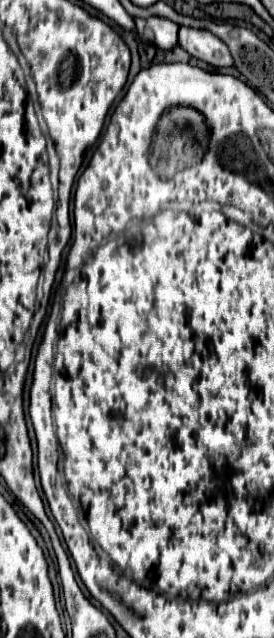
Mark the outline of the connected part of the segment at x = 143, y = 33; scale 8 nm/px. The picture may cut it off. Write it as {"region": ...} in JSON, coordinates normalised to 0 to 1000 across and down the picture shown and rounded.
{"region":[[[551,25],[536,31],[493,31],[493,38],[522,66],[566,69],[588,78],[631,78],[653,69],[653,41],[624,31]]]}

